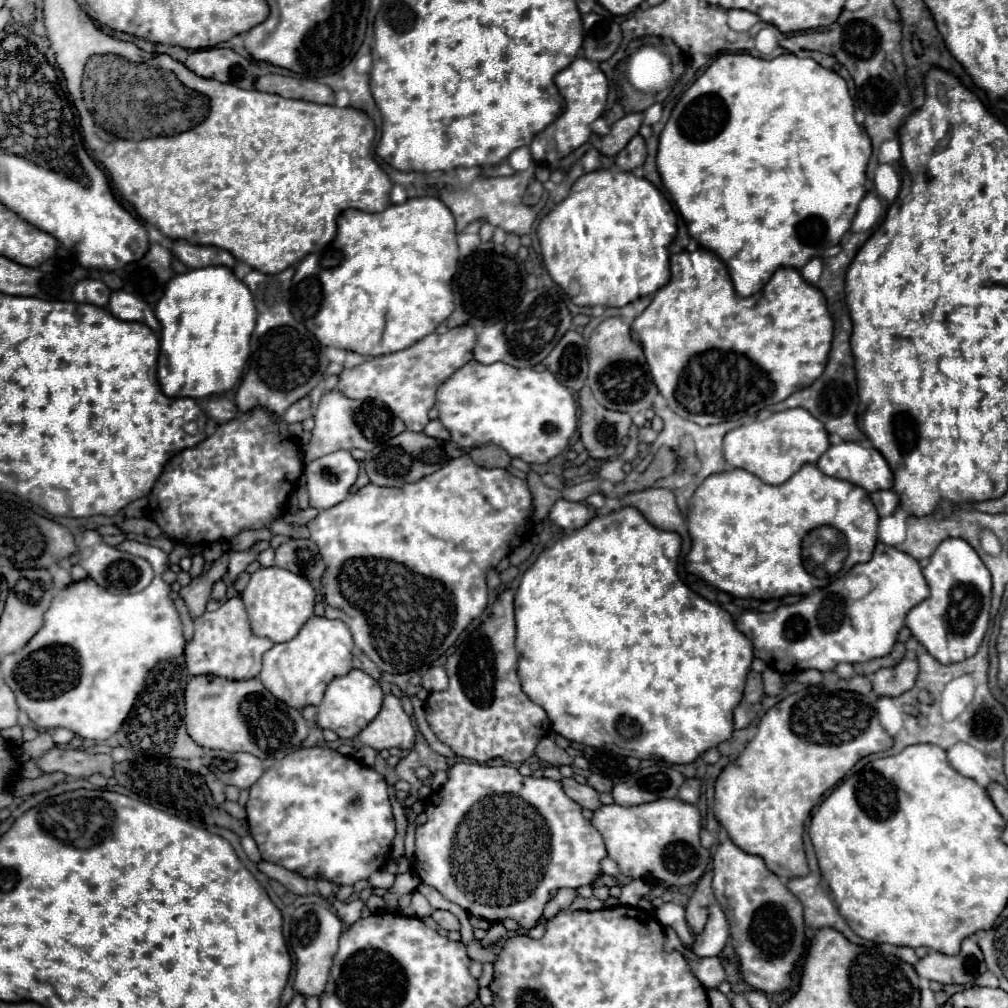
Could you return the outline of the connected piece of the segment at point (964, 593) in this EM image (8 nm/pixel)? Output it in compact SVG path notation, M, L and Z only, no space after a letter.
M947 538L929 558L923 576L931 596L907 614L907 628L941 664L953 664L973 656L987 632L991 608L991 574L979 554L965 540Z

